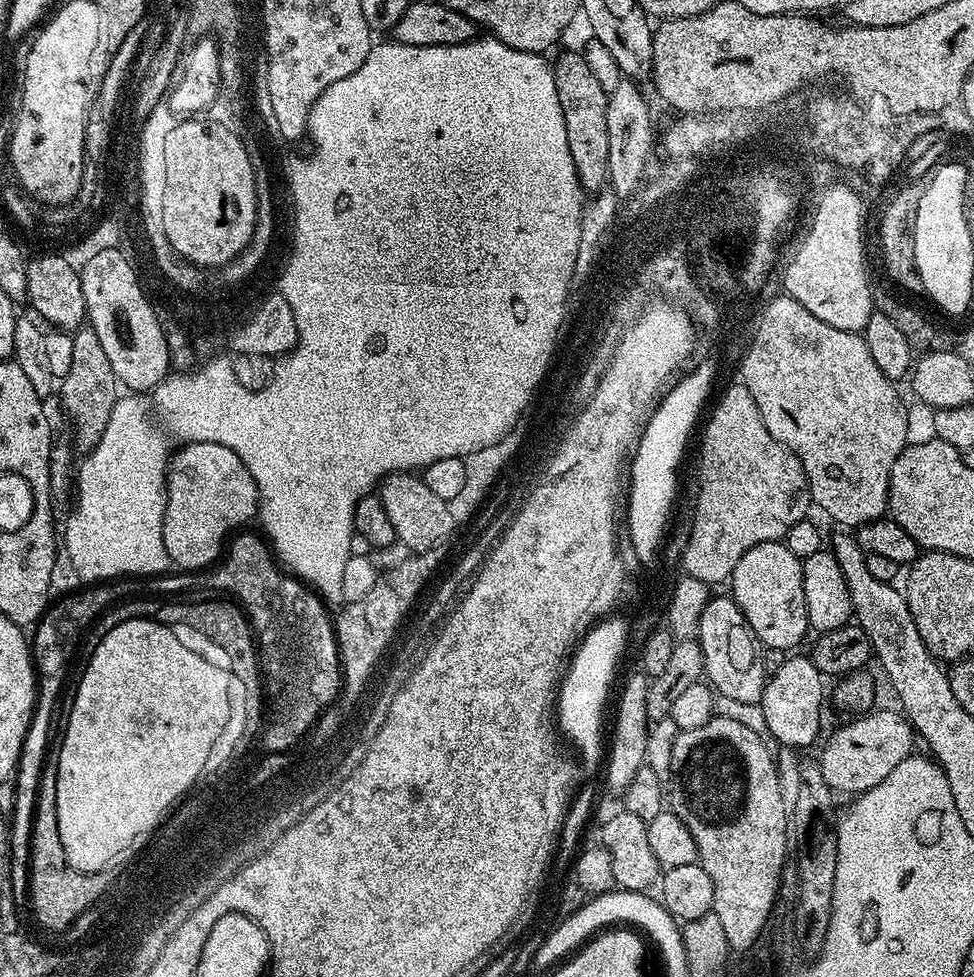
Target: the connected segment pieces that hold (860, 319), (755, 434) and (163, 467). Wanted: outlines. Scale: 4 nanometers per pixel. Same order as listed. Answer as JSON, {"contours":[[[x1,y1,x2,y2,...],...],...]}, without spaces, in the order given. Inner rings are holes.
{"contours":[[[838,187,823,189,824,197,816,204,812,225,784,272,783,291,802,302,814,318,822,318,826,326,863,333,874,310,870,267,864,261,864,200,854,189]],[[742,386,728,388,720,396,708,425,704,428,704,445,700,448,700,493,696,496,696,521,692,524,692,533,688,536,688,545,684,548,684,569,689,576,701,579,709,586,716,586,731,577,738,558,754,546,771,540,780,542,794,522,809,515,808,508,813,507,812,495,808,489,808,479,802,462,788,449,782,446,766,430,750,398,750,390]],[[124,394,117,399,110,422,106,422,106,430,102,430,102,438,85,455,88,457,84,465,81,468,79,465,78,479,74,484,76,509,62,524,62,552,68,555,77,578,84,580,80,582,104,582,100,580,112,580,115,576,159,577,169,571,166,546,160,538,160,521,170,447,163,434,155,432,151,422,144,417,144,399,140,394]]]}

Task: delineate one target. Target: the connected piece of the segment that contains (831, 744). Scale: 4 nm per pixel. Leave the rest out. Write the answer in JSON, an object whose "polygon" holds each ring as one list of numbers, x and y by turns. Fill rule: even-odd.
{"polygon":[[899,711,876,712,857,715,849,724,844,724,824,744,824,753,818,758,818,765,822,778,831,786,833,793,852,792,859,794,868,792,898,762,902,762,913,755,912,740,914,741,914,729,907,719]]}

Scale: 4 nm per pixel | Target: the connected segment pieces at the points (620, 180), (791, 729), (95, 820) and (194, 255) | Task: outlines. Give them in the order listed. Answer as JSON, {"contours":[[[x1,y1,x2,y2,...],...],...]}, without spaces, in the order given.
{"contours":[[[624,78,621,79,618,86,614,86,612,92,608,93,606,130,610,137,610,166,608,167,607,183,620,198,625,198,632,191,636,192,641,187,654,155,652,108,648,105,648,100,640,88,643,87,639,83]],[[789,655,778,666,773,676,767,677,764,693,760,699,762,713,765,714,767,735,785,744,788,748,808,748,816,740,820,732,820,715,824,712,826,704,826,688,824,692,825,677,814,666,814,662,807,655]],[[151,619,128,620,110,629,105,636,97,642,97,648,92,656,87,657,88,665,80,676,80,685,76,688,76,697,70,700,68,725,64,728,64,741,62,747,66,751,66,760,60,764,58,782,56,783,56,805,58,806,58,834,64,835,64,849,74,858,76,869,80,872,102,871,107,863,124,851,124,844,132,841,132,836,142,834,151,828,154,819,164,812,164,804,172,801,177,790,192,781,196,770,209,763,208,751,217,747,213,741,216,732,220,732,220,724,224,724,224,716,228,713,228,696,224,696,224,676,212,668,212,664,204,664,200,656,192,656,192,652,184,652,168,632,164,632,164,624]],[[184,118,164,136,162,152,166,156,168,174,163,197,163,225,171,246,198,269,215,270,233,259,248,246,254,233,256,196,254,170,248,165,246,146,231,127,205,122,200,118]]]}

